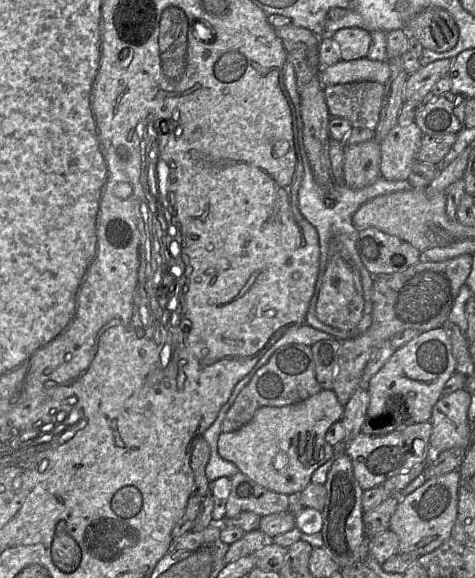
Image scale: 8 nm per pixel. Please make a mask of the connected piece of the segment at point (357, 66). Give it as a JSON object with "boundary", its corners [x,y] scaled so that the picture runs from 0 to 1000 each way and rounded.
{"boundary":[[[771,99],[676,116],[674,140],[680,149],[752,140],[789,140],[804,147],[821,131],[819,106],[779,104]]]}

